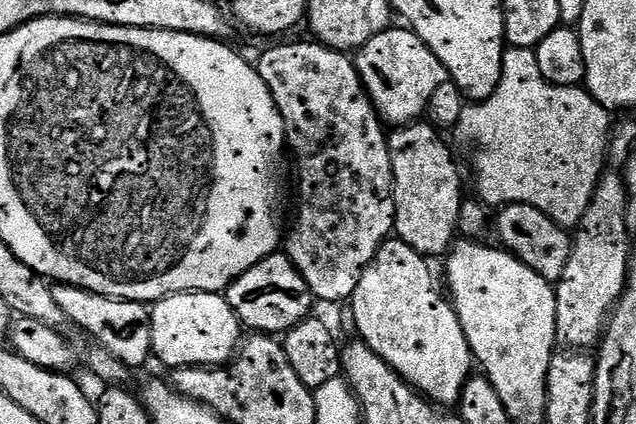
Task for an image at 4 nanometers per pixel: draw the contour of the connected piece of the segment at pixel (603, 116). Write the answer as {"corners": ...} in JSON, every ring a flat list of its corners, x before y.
{"corners":[[510,46,502,52,500,84,484,101,467,108,460,116,456,135,474,146,474,170,478,173,478,193,487,207,501,208,507,202,528,204,563,228,577,227,604,173,602,161,608,158,608,135,611,115,584,88,553,86,540,72,534,50]]}

